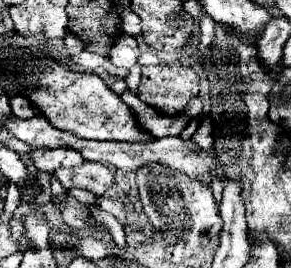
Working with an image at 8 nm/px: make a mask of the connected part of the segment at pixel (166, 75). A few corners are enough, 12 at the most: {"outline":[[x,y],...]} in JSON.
{"outline":[[143,66],[139,98],[175,116],[199,96],[187,68]]}

